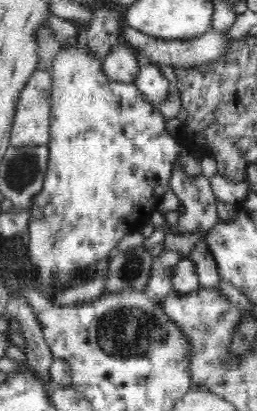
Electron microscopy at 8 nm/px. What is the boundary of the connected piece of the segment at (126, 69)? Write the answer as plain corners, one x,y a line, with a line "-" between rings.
118,45
102,60
104,74
120,83
133,83
140,72
142,59
134,48

